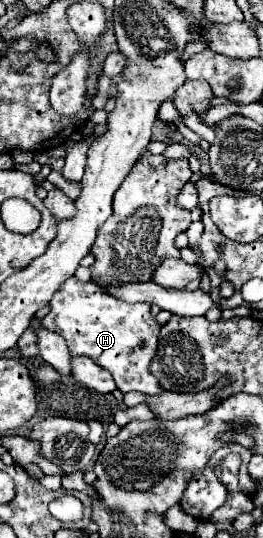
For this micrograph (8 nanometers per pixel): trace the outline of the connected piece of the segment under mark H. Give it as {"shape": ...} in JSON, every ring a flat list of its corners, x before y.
{"shape":[[71,278,51,298,51,312,41,320,41,324,59,332,67,340,71,356,89,356,101,368,109,370,123,394,137,390,147,396,157,396,163,392,159,380,149,370,151,360,157,354,161,330,159,322,151,314,151,304,129,304,107,296,95,288,95,282,79,282,77,278]]}

